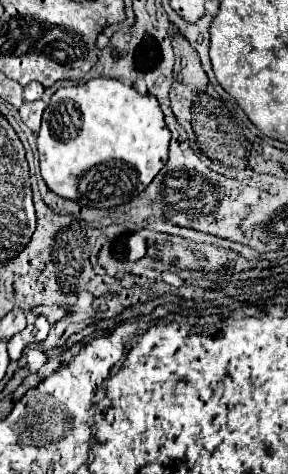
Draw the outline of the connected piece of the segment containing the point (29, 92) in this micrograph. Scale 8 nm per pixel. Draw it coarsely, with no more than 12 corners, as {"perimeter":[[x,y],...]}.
{"perimeter":[[38,81],[24,87],[24,99],[36,101],[44,93]]}

